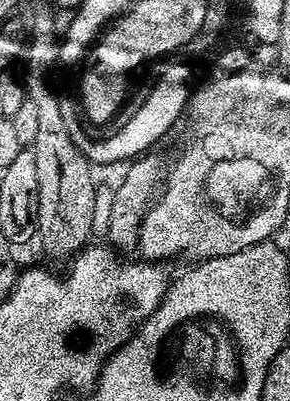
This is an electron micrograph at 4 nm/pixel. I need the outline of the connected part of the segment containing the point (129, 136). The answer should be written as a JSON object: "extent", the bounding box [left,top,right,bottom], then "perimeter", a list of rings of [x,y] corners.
{"extent":[81,64,191,166],"perimeter":[[[173,64],[167,67],[159,76],[157,82],[140,104],[139,108],[124,122],[123,126],[109,138],[98,140],[89,139],[81,142],[81,150],[90,162],[98,166],[115,164],[136,159],[143,153],[150,151],[153,144],[159,141],[178,120],[180,114],[188,107],[188,99],[191,93],[189,86],[189,70],[183,64]]]}

